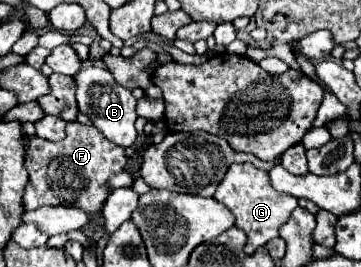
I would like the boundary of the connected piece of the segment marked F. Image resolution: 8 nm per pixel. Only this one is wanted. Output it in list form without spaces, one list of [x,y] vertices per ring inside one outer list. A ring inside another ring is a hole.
[[[69,122],[67,136],[61,142],[47,142],[37,136],[29,136],[29,150],[25,160],[29,170],[29,184],[23,196],[25,210],[37,210],[45,204],[81,206],[91,218],[95,218],[111,194],[107,186],[109,178],[121,172],[125,164],[125,148],[115,146],[101,134],[101,130],[81,122]]]

